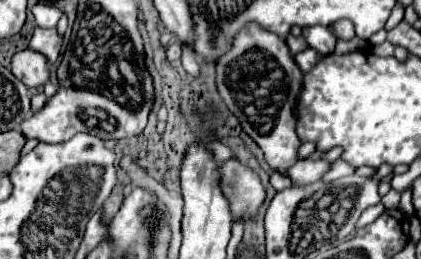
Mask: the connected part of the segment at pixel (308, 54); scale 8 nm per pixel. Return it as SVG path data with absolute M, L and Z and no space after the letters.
M306 49L306 51L298 53L298 55L294 55L294 59L296 59L296 63L302 67L302 71L308 73L308 71L312 71L310 67L314 67L314 63L320 61L320 55L318 55L314 49Z

